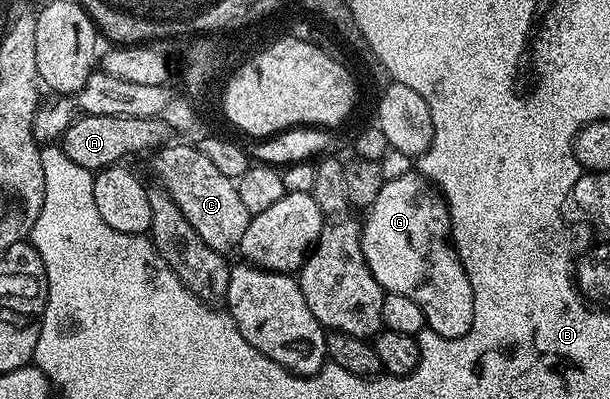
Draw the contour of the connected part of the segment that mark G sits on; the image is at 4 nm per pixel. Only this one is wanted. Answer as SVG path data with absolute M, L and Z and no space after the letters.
M416 170L404 172L393 180L392 177L385 179L367 216L368 221L363 221L360 234L362 254L366 258L366 266L370 266L370 274L374 274L385 293L406 294L406 298L412 299L418 310L422 310L425 325L431 331L442 334L442 338L457 340L466 335L474 322L474 290L452 247L452 219L448 216L448 204L437 192L436 185Z

